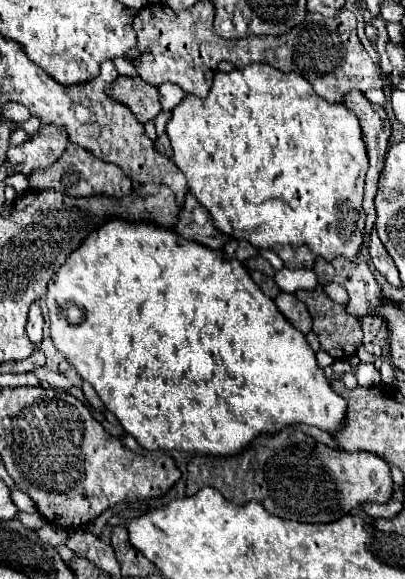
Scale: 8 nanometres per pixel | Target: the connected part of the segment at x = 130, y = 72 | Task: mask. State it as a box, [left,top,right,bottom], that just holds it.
[113,58,139,76]

